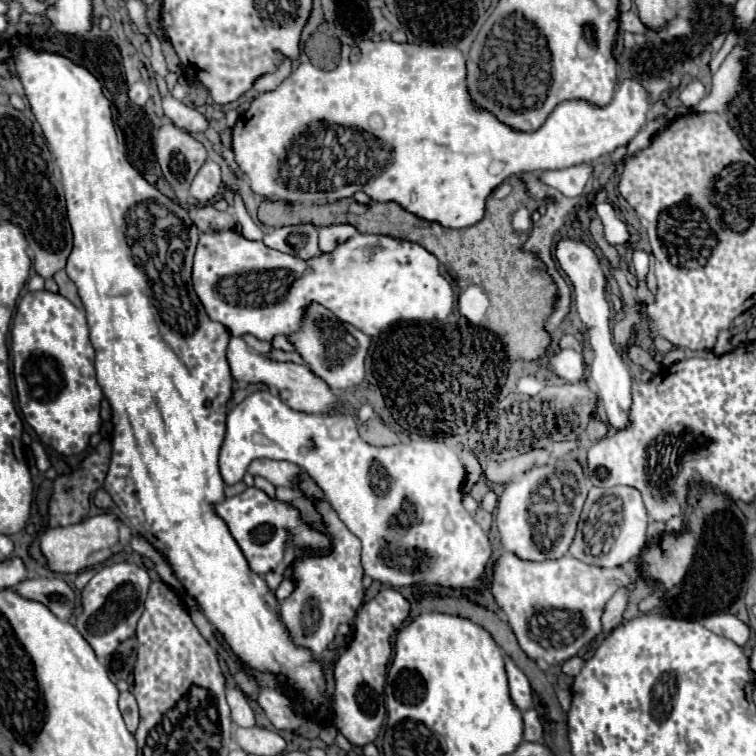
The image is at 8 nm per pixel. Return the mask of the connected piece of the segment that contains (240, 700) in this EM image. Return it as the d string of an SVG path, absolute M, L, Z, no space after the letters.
M228 689L226 699L232 709L232 721L236 725L240 725L240 727L254 727L256 725L256 715L240 689Z

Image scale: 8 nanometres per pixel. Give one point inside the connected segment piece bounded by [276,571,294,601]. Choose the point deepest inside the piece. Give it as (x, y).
(286, 587)

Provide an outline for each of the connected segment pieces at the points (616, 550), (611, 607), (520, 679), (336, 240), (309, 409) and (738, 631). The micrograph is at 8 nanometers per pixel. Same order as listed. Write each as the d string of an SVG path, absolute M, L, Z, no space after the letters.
M614 487L608 491L608 495L614 495L622 501L622 523L618 527L618 535L614 537L608 553L602 553L598 557L586 555L584 561L600 567L618 567L638 557L644 549L648 513L642 503L640 491L636 491L634 487Z
M620 587L614 593L614 597L606 603L606 609L604 609L604 615L602 615L602 635L610 633L616 625L622 623L622 613L628 605L628 597L630 597L630 591Z
M506 657L506 673L508 673L508 685L510 685L510 699L512 703L520 709L526 711L532 707L532 693L530 693L530 683L526 675L516 667L516 663Z
M330 225L330 227L320 227L320 229L318 229L320 251L322 251L322 253L334 251L340 243L348 241L352 235L356 235L356 229L354 229L352 225Z
M232 337L230 343L228 343L228 365L230 365L232 377L236 381L266 385L270 391L280 395L280 399L284 399L284 403L288 403L288 407L292 407L294 411L302 411L302 413L328 413L330 409L338 407L338 397L334 395L334 391L330 391L330 387L322 379L318 379L308 367L296 365L296 363L272 361L268 357L262 357L262 355L254 353L244 343L242 337Z
M718 613L718 615L712 615L704 621L704 627L710 629L712 633L720 635L720 637L726 637L730 641L734 641L736 645L744 645L750 637L750 629L748 625L744 625L738 617L734 615L728 615L728 613Z

